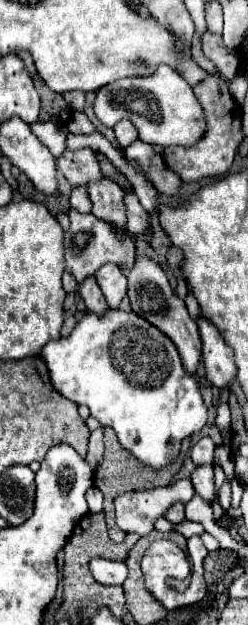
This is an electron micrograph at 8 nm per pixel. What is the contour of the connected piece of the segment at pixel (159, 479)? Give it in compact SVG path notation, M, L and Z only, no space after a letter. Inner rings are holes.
M104 429L104 445L106 445L106 453L104 453L104 461L102 465L96 469L96 475L94 475L94 485L104 493L104 513L106 513L106 523L108 523L108 533L110 533L110 539L114 543L122 543L126 533L118 529L116 521L114 521L114 499L118 495L122 495L124 491L134 491L134 489L154 489L154 487L164 487L164 485L170 485L172 477L180 471L180 463L164 469L164 471L148 471L148 467L140 467L140 463L136 463L136 459L132 459L132 455L128 455L128 451L124 451L114 435L112 429Z

